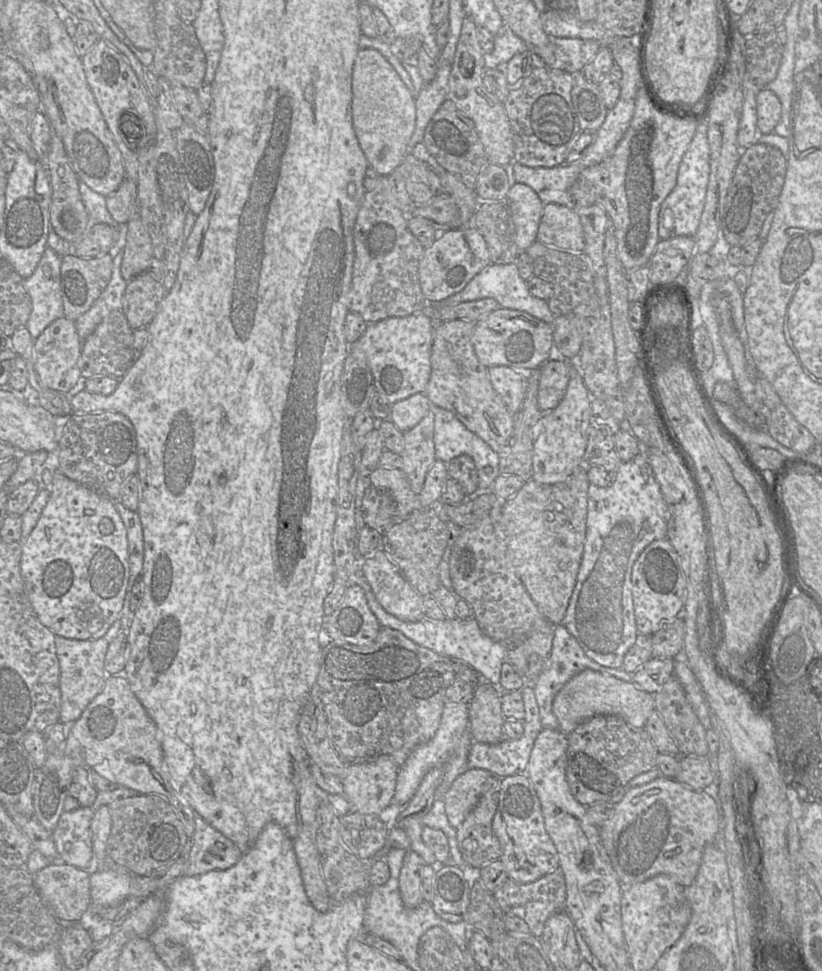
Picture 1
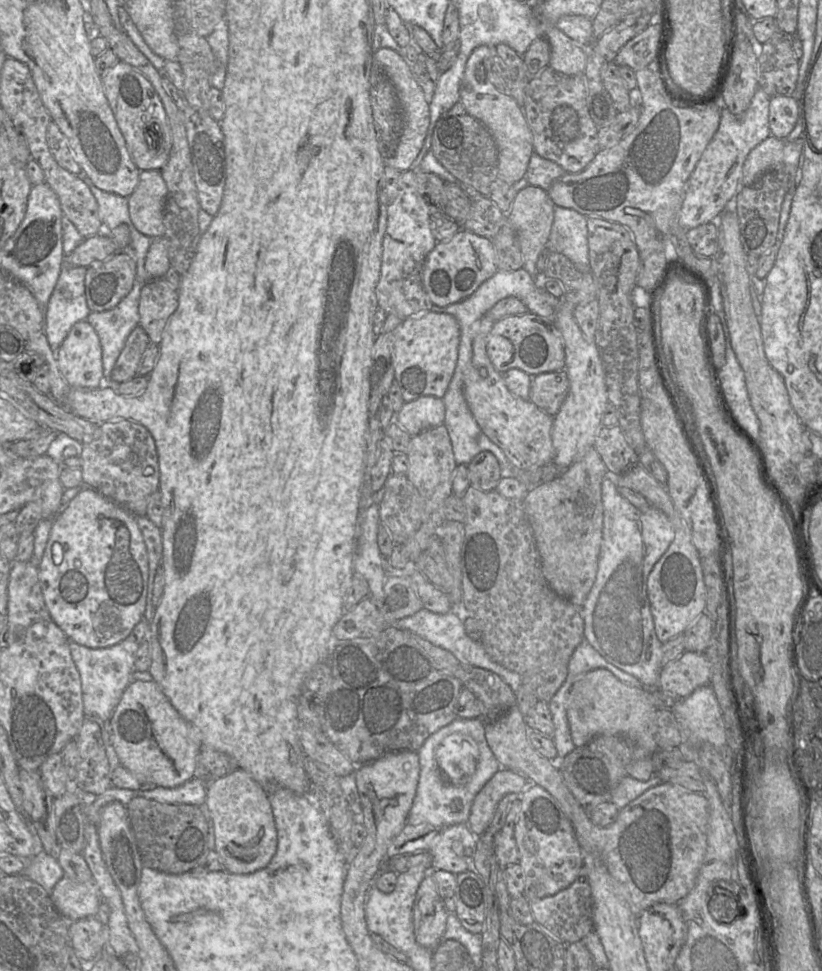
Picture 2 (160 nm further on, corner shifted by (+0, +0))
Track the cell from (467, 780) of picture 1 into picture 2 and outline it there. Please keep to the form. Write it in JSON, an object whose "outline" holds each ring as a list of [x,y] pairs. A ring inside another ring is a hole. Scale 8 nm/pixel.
{"outline":[[[502,768],[476,795],[467,826],[479,836],[491,825],[499,802],[508,794],[521,794],[532,782],[513,770]]]}

